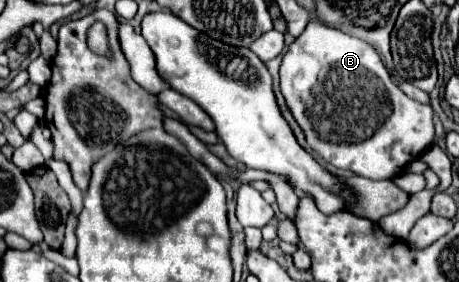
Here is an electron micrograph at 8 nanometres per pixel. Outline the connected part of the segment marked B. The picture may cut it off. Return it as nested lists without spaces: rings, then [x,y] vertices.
[[[310,21],[306,31],[288,47],[280,65],[280,91],[292,117],[304,131],[306,143],[326,163],[338,169],[368,179],[390,179],[400,175],[408,163],[418,159],[420,153],[432,145],[432,107],[410,99],[392,83],[374,47],[342,31],[334,31],[324,23]]]

